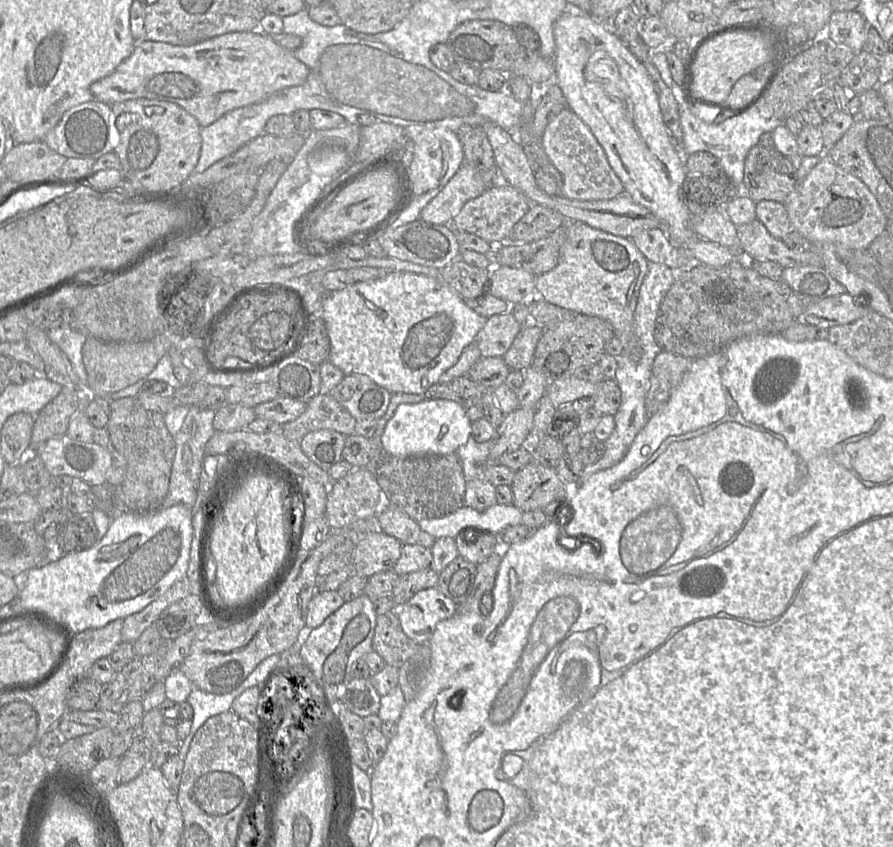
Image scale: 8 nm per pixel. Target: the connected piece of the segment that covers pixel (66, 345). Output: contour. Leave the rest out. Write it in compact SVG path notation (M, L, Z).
M70 326L49 329L47 336L69 359L77 377L78 389L87 390L87 372L82 360L82 348L86 336L73 330Z

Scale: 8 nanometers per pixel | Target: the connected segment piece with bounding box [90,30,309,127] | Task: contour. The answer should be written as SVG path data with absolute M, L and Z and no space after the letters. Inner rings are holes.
M252 30L247 32L228 32L189 46L173 45L166 42L151 41L147 39L137 41L131 55L120 63L110 75L92 83L90 91L93 94L94 99L109 105L139 98L174 102L194 116L201 127L206 127L234 109L261 102L282 89L302 85L306 81L308 74L308 67L295 57L293 51L278 45L273 40L272 36L265 34L260 30Z

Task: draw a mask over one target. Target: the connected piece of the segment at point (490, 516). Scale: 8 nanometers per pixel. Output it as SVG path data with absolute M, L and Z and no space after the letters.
M498 504L478 511L463 506L456 512L442 518L423 519L418 521L421 530L427 532L435 539L441 537L455 538L471 530L475 532L488 532L498 535L509 526L522 523L523 512L512 504Z

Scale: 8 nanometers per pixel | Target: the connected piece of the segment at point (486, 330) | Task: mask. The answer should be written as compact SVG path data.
M510 311L486 319L475 338L481 357L503 357L521 329Z

